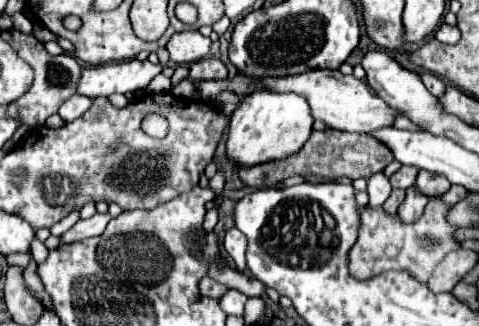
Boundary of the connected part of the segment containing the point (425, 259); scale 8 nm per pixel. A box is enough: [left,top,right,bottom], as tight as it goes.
[348,198,458,282]

